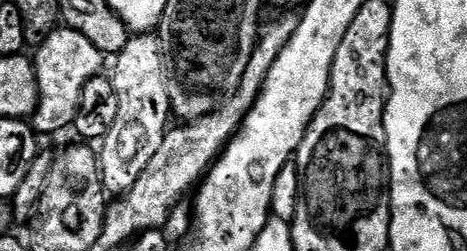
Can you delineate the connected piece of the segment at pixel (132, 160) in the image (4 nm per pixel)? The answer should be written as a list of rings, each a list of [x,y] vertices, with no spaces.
[[[133,34],[113,63],[116,64],[112,67],[110,78],[114,93],[118,93],[118,117],[114,117],[114,125],[110,125],[99,144],[98,158],[100,180],[104,182],[105,192],[117,197],[134,185],[145,172],[146,165],[153,160],[158,145],[162,144],[165,132],[170,127],[168,119],[172,115],[172,102],[168,96],[169,72],[164,71],[166,59],[162,54],[162,44],[155,34]]]

